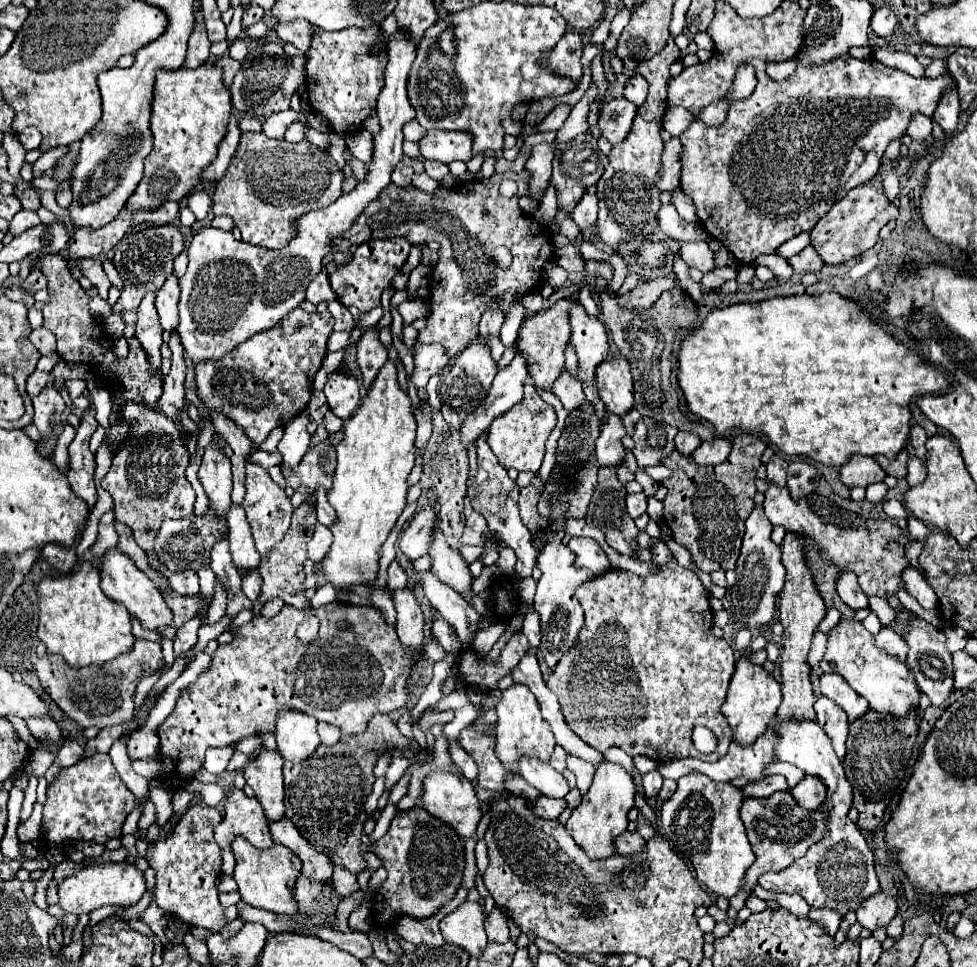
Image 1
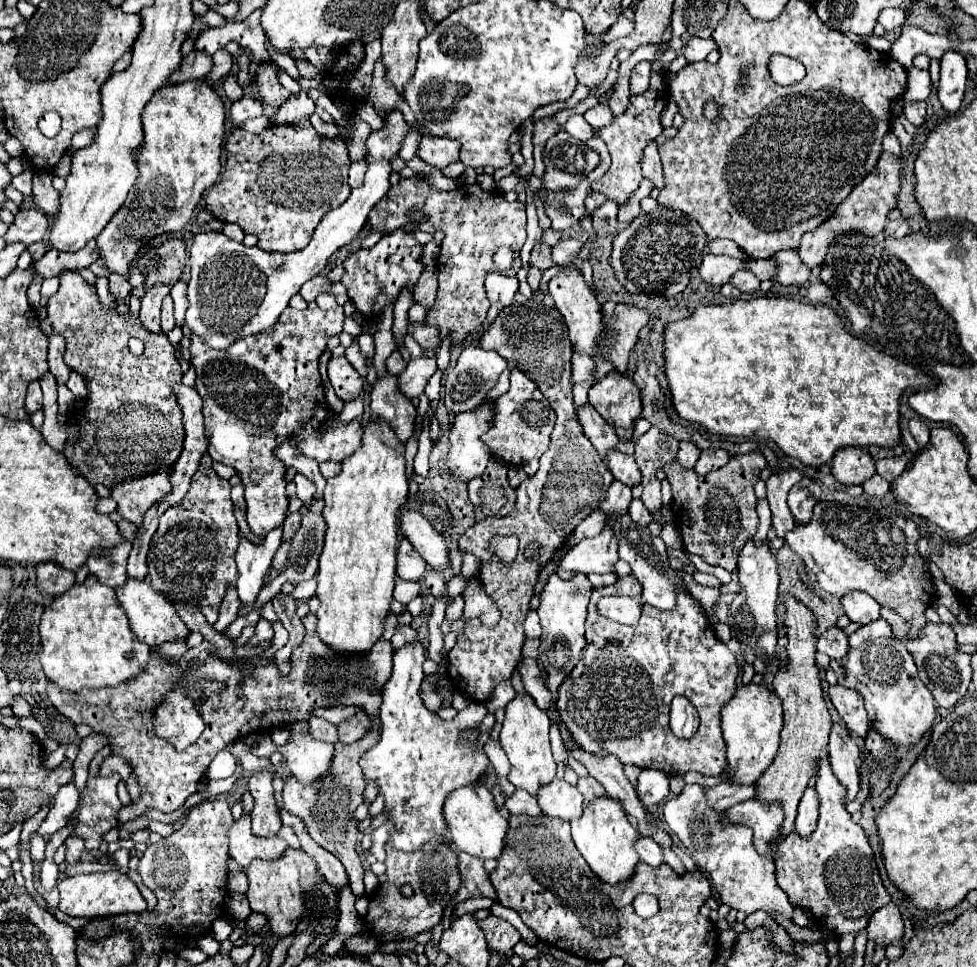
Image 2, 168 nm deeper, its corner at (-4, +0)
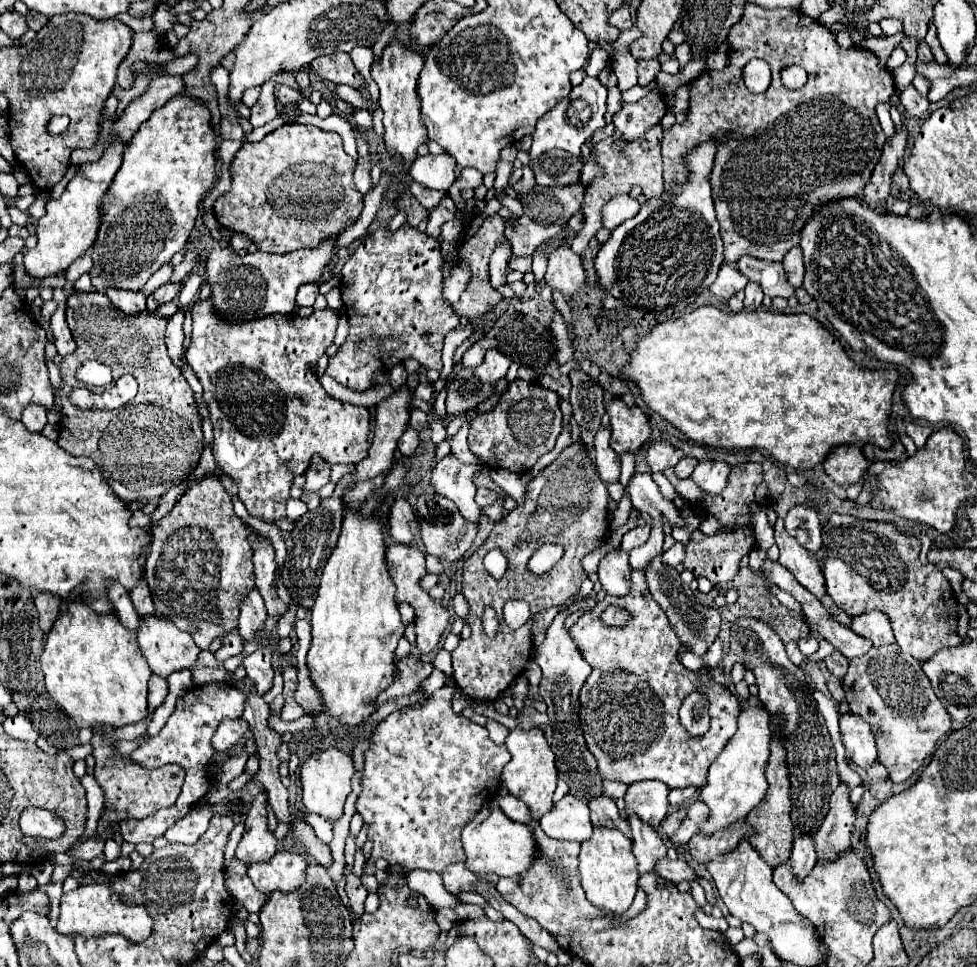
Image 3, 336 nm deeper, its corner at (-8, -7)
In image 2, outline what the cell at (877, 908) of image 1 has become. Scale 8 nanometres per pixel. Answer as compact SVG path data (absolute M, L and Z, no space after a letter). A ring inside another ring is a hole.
M894 903L884 905L882 909L878 909L870 923L868 923L868 941L888 947L890 943L898 943L902 939L904 933L904 923L900 919L900 911Z

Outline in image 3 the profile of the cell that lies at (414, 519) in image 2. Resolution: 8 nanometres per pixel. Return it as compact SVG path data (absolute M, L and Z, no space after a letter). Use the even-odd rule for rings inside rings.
M396 498L392 510L390 510L390 536L398 544L414 544L416 534L420 534L418 518L414 514L414 508L406 498Z

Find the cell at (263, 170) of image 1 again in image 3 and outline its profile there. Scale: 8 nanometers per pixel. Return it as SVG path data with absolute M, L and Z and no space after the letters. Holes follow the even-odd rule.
M286 124L260 142L244 142L230 162L232 186L226 194L218 196L214 202L216 220L234 232L246 234L262 252L286 254L300 248L318 246L326 234L342 230L350 218L358 218L362 212L362 194L352 182L356 160L348 156L342 148L342 138L334 132L324 132L316 126Z

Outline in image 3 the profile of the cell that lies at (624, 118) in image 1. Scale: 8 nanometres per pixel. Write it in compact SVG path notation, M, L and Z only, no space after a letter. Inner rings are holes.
M618 86L616 88L610 88L608 90L608 112L610 114L616 114L620 108L622 108L622 92L618 90Z

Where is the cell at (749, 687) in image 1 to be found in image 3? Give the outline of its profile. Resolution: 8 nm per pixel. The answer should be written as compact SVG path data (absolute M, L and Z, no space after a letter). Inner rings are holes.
M746 708L738 716L738 730L726 744L726 748L716 756L710 766L708 782L700 788L700 798L710 808L710 820L700 826L700 832L714 834L742 818L762 802L768 790L766 782L766 764L770 758L770 740L772 740L772 726L770 714L766 708Z

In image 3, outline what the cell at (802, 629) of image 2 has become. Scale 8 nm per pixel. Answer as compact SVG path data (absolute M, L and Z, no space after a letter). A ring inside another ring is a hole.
M778 732L772 738L772 746L770 746L770 760L768 760L768 768L766 768L766 780L770 784L764 800L746 816L746 822L750 826L754 826L758 830L758 836L748 836L750 844L758 850L758 854L766 860L768 866L776 868L778 864L786 862L790 858L790 850L792 850L792 838L794 838L794 826L790 820L790 808L792 808L792 800L790 800L790 778L788 778L788 766L786 766L786 748L784 748L784 738L782 732Z

